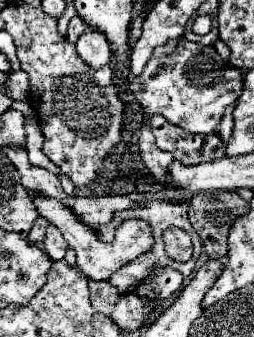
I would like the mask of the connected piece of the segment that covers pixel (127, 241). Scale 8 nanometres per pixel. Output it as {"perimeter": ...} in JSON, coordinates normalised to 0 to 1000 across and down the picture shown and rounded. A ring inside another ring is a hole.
{"perimeter":[[[134,585],[134,608],[150,620],[150,632],[189,650],[197,662],[213,662],[244,697],[260,703],[268,727],[299,745],[299,769],[307,769],[307,792],[339,810],[339,822],[354,828],[425,828],[465,792],[512,780],[520,769],[535,769],[543,757],[575,751],[591,733],[598,733],[598,697],[591,697],[591,674],[575,656],[543,656],[543,650],[504,650],[488,662],[465,668],[457,680],[457,709],[425,727],[425,721],[402,721],[386,715],[386,703],[370,697],[362,680],[346,680],[276,620],[260,620],[236,596],[220,591],[181,591],[181,585]]]}

